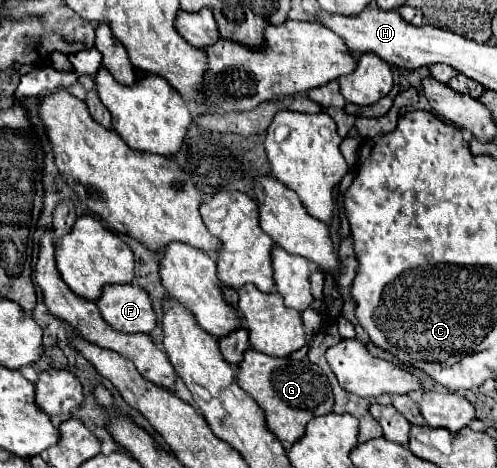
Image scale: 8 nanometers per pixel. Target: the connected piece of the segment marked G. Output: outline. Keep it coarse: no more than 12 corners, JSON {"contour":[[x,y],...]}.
{"contour":[[247,350],[237,382],[285,446],[333,408],[307,358]]}

